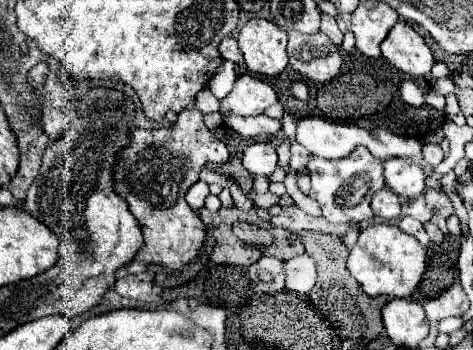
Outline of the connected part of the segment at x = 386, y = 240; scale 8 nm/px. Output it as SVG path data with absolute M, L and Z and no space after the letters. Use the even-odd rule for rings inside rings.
M378 223L360 231L358 243L350 249L346 267L352 277L362 285L364 293L370 297L390 295L390 297L410 297L422 279L426 265L426 249L400 227Z

